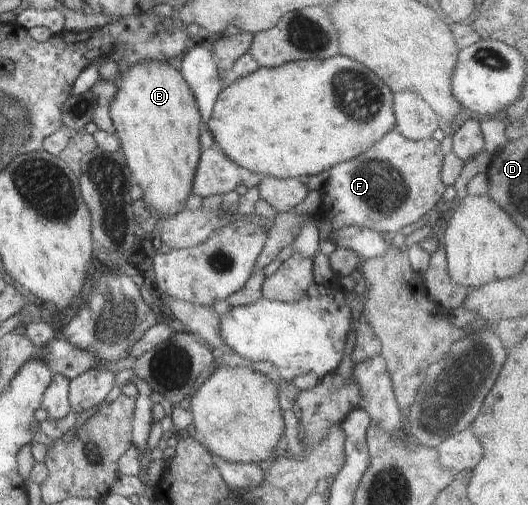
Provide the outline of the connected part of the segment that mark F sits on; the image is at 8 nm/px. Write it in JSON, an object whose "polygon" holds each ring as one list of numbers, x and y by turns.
{"polygon":[[391,130,381,138,369,152,340,162,330,168,329,177,321,189,321,218,329,220,332,230,341,230,349,226,369,228,394,236,401,228,417,223,420,217,428,216,443,196,446,186,441,181,444,154,441,144,435,138,429,137,414,141,405,138,398,131]]}

